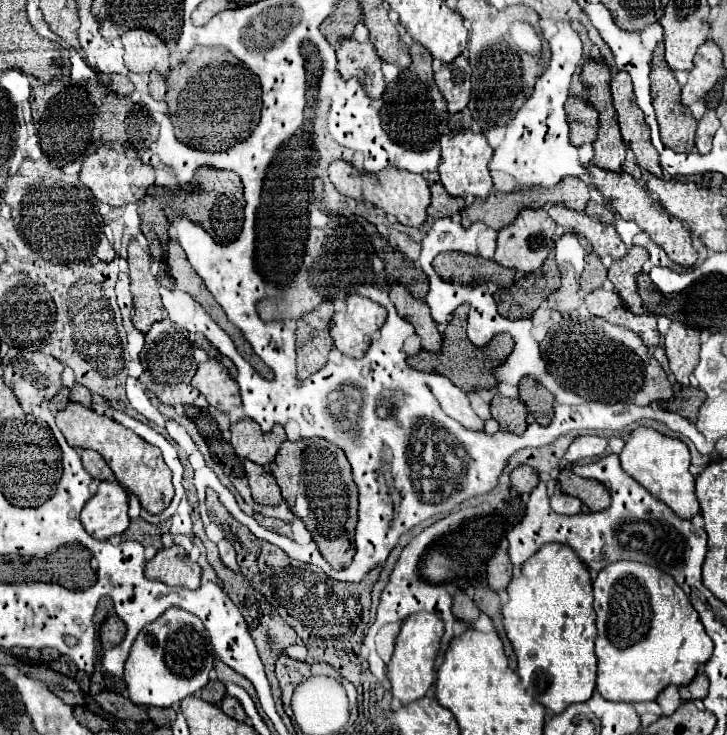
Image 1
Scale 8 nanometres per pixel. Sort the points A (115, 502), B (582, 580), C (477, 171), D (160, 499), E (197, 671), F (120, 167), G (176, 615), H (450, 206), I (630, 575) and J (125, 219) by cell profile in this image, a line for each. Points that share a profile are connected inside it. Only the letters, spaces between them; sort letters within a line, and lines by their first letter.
A
B
C
D
E G
F
H
I
J

